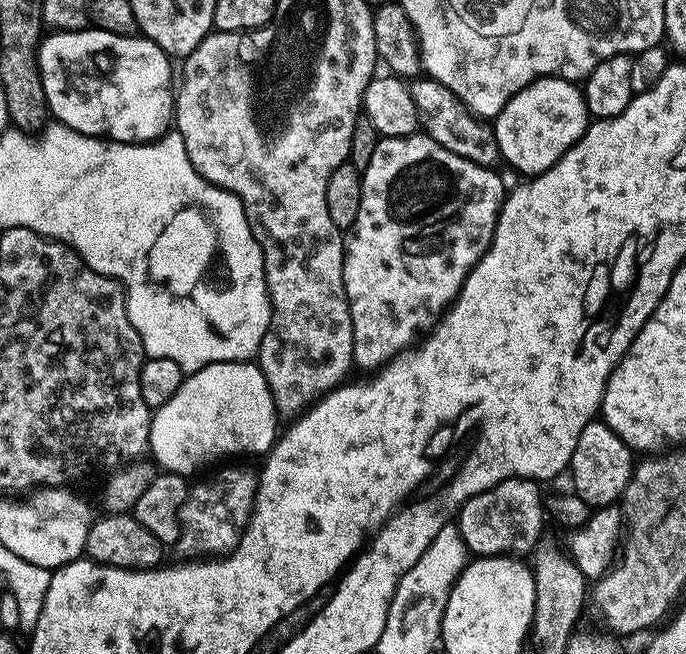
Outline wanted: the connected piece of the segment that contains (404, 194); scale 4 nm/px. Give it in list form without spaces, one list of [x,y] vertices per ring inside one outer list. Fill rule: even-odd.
[[[423,134],[385,136],[378,140],[377,145],[374,146],[374,154],[371,155],[369,165],[363,170],[360,178],[362,206],[358,206],[358,218],[354,218],[352,227],[347,229],[344,242],[344,285],[350,306],[352,333],[354,334],[352,358],[357,369],[375,370],[387,364],[393,356],[397,356],[399,352],[403,352],[405,348],[409,347],[421,333],[431,329],[448,305],[455,300],[456,295],[460,293],[460,288],[464,284],[465,278],[468,277],[468,271],[483,258],[484,251],[492,244],[492,235],[500,217],[500,205],[504,203],[506,187],[504,188],[503,182],[500,181],[499,174],[492,171],[496,170],[483,164],[470,162],[466,158],[446,150],[446,146],[434,142]]]

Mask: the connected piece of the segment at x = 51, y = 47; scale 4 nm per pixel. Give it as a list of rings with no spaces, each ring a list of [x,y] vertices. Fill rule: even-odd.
[[[89,26],[78,32],[53,31],[38,45],[36,62],[49,105],[68,104],[68,124],[84,138],[107,138],[119,144],[146,144],[158,140],[174,124],[173,61],[143,34],[119,36]]]

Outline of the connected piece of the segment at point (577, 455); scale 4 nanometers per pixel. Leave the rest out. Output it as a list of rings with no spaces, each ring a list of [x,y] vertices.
[[[593,422],[578,434],[578,446],[574,446],[570,473],[572,472],[571,491],[586,502],[589,509],[607,508],[615,505],[621,499],[626,490],[626,486],[632,477],[634,467],[633,449],[610,430],[610,426],[603,422]]]

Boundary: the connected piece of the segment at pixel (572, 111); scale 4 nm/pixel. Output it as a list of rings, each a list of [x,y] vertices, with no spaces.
[[[542,76],[533,84],[518,90],[518,94],[514,94],[510,102],[502,106],[502,110],[494,117],[494,131],[503,163],[506,162],[510,167],[525,172],[523,175],[531,178],[539,176],[547,168],[558,163],[562,154],[566,154],[566,150],[573,148],[582,138],[589,123],[590,117],[583,91],[571,80],[564,80],[560,76]]]

